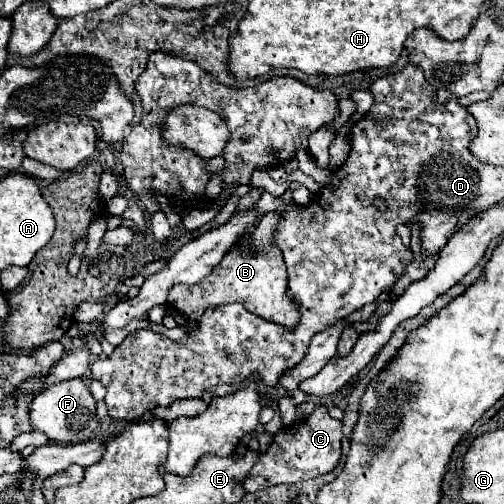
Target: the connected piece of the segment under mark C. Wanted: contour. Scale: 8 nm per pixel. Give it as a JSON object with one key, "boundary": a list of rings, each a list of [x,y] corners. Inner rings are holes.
{"boundary":[[[316,406],[314,412],[302,422],[280,430],[274,436],[270,448],[260,456],[258,464],[252,468],[244,482],[246,492],[256,492],[276,484],[296,484],[300,480],[310,480],[336,468],[341,458],[342,422],[333,419],[328,408]]]}

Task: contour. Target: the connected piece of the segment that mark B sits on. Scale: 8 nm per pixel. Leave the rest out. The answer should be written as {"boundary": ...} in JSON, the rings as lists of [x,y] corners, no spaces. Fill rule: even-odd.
{"boundary":[[[268,212],[262,216],[262,222],[258,228],[248,234],[242,240],[242,248],[230,250],[224,258],[222,264],[214,268],[210,276],[206,276],[200,284],[196,286],[172,286],[168,292],[168,304],[172,310],[178,314],[190,318],[190,320],[200,320],[210,306],[222,306],[230,302],[240,302],[246,306],[248,312],[270,320],[278,322],[286,328],[294,328],[300,320],[300,304],[288,294],[288,272],[282,260],[282,252],[276,246],[272,232],[276,224],[276,214]],[[248,250],[248,252],[244,252]]]}

